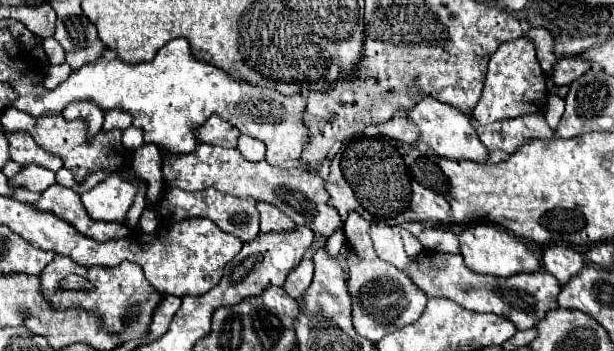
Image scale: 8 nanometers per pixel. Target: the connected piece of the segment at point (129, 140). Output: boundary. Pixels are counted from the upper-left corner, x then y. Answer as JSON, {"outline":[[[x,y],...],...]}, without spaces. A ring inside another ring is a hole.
{"outline":[[[129,127],[129,129],[125,129],[125,131],[123,131],[121,141],[123,141],[123,147],[125,147],[125,149],[129,149],[129,151],[139,149],[139,147],[143,145],[141,129],[137,129],[137,127]]]}

